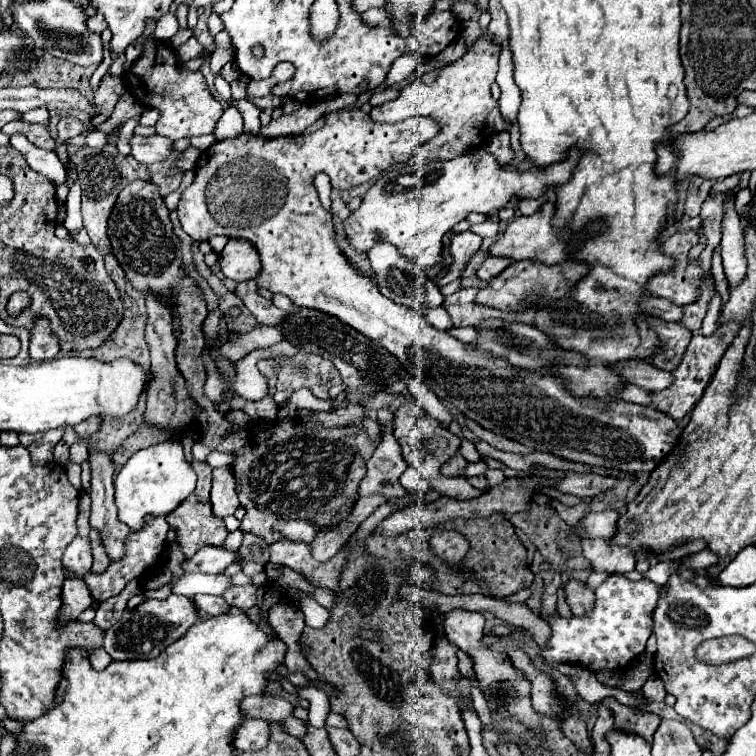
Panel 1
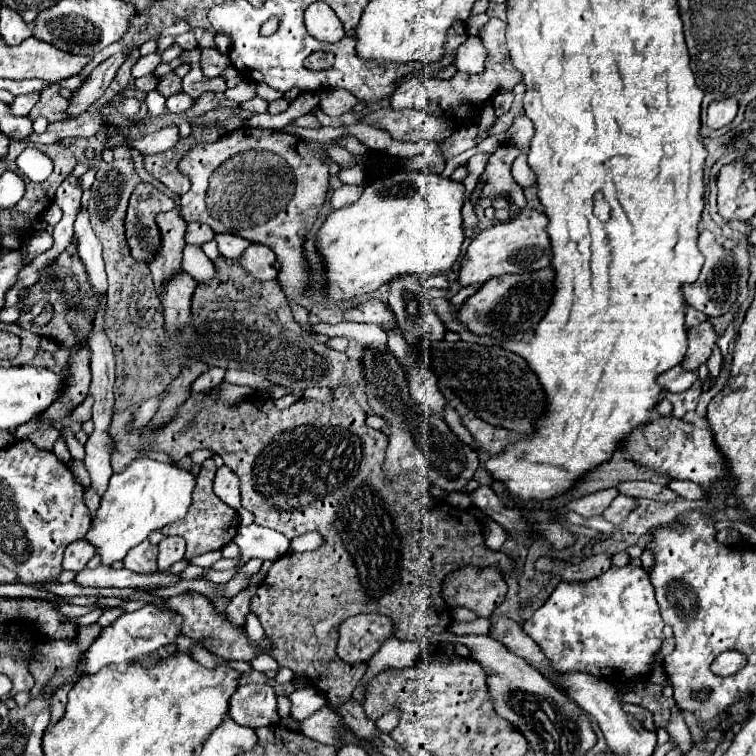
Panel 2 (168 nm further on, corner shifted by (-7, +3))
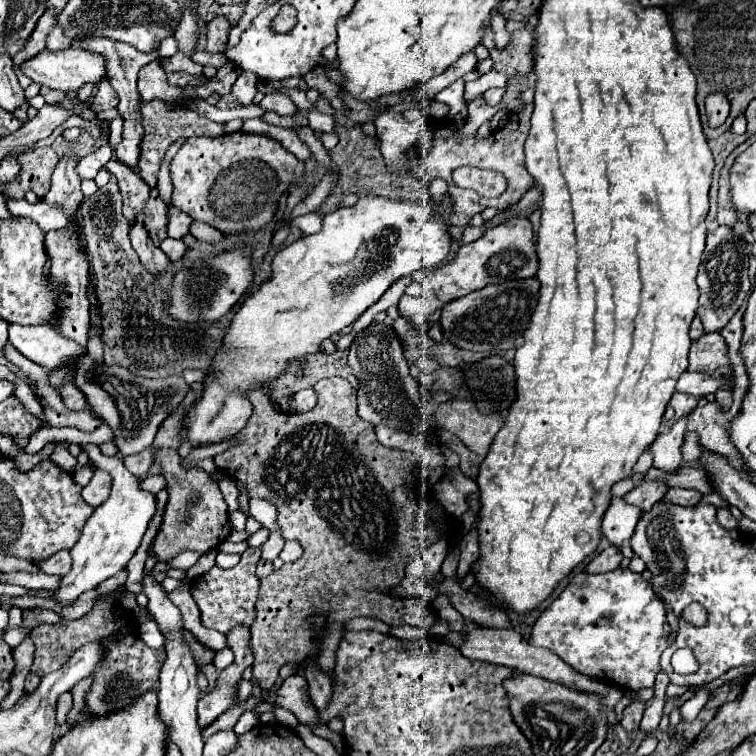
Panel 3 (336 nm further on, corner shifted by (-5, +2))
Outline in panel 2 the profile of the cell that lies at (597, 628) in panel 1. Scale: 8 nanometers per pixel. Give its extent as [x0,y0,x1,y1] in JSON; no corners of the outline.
[523,566,663,684]

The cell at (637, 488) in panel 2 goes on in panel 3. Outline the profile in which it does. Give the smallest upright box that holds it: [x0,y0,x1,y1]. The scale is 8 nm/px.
[663,487,701,505]

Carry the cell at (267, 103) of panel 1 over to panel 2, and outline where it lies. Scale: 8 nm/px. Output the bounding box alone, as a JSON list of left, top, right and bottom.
[225,80,255,104]

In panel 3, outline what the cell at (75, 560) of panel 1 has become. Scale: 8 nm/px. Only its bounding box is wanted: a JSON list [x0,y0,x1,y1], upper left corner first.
[37,549,71,575]

